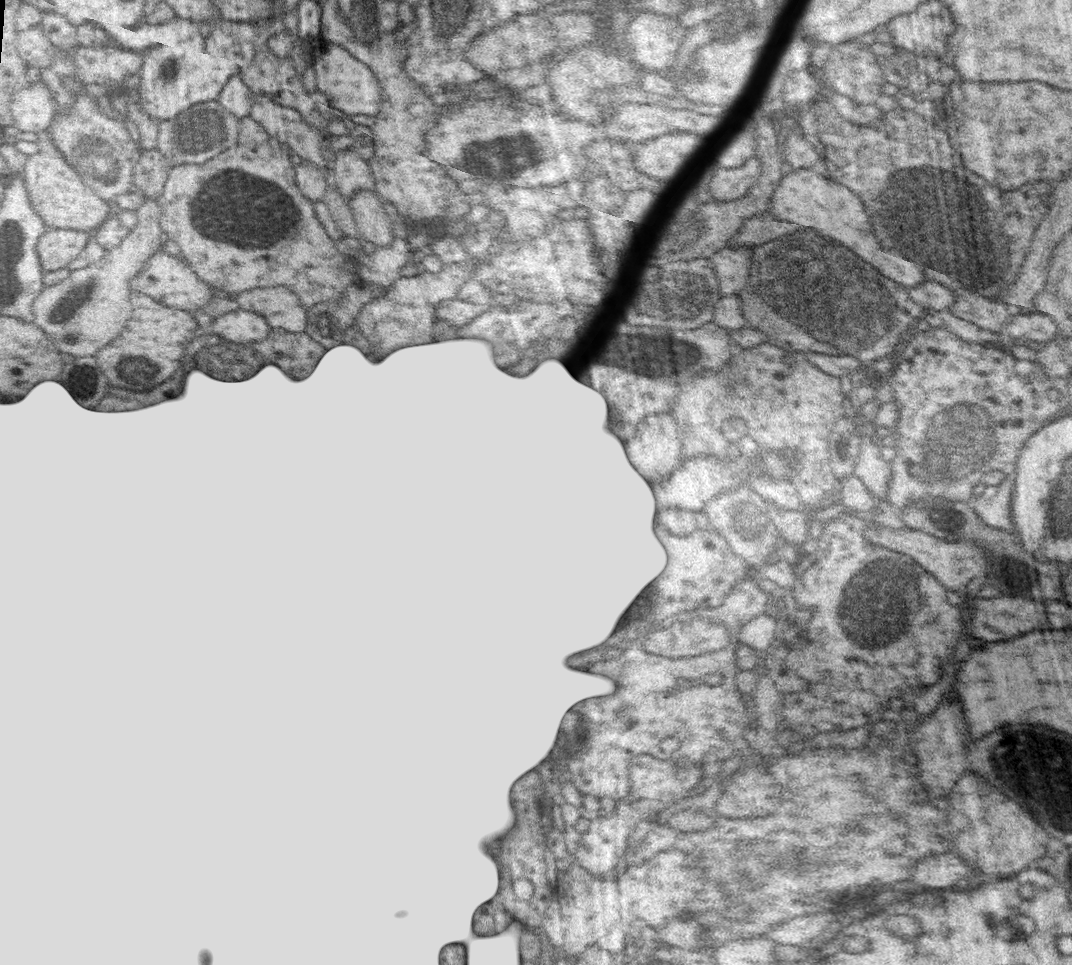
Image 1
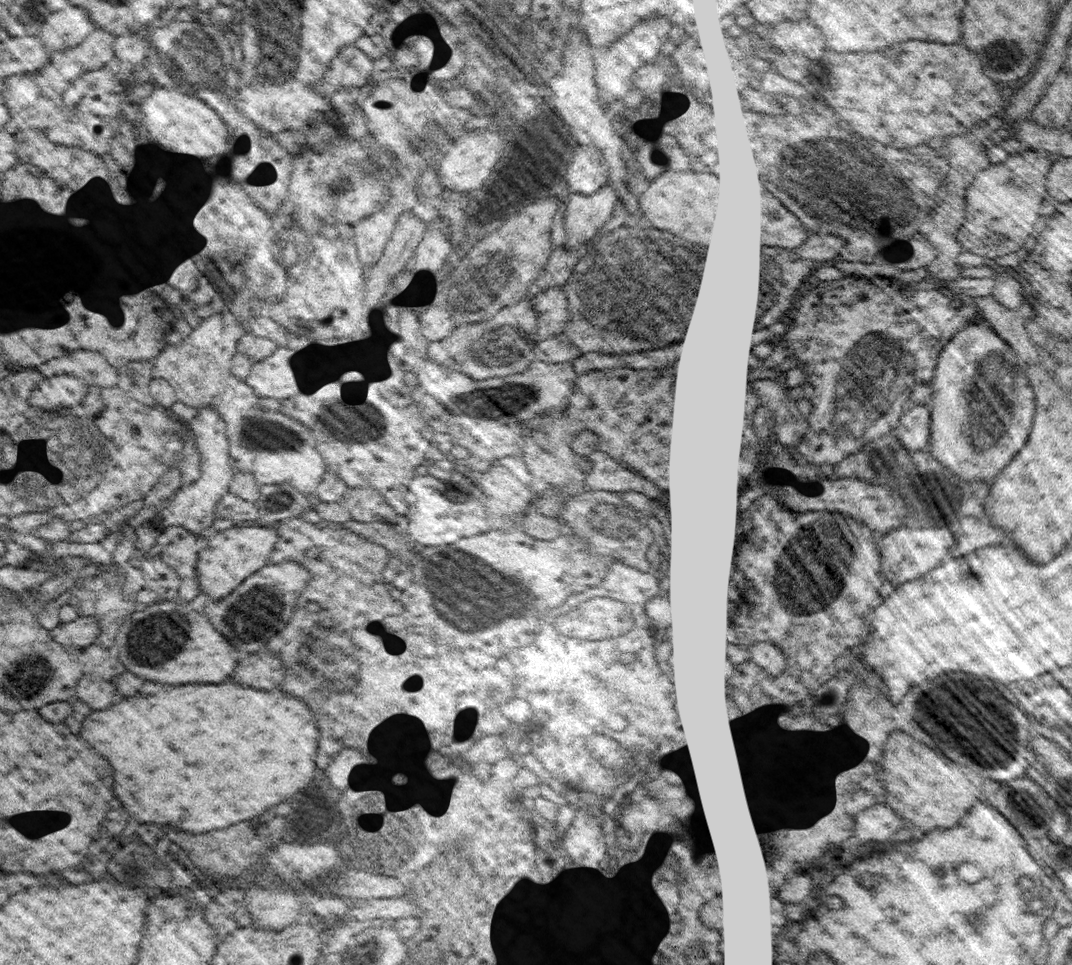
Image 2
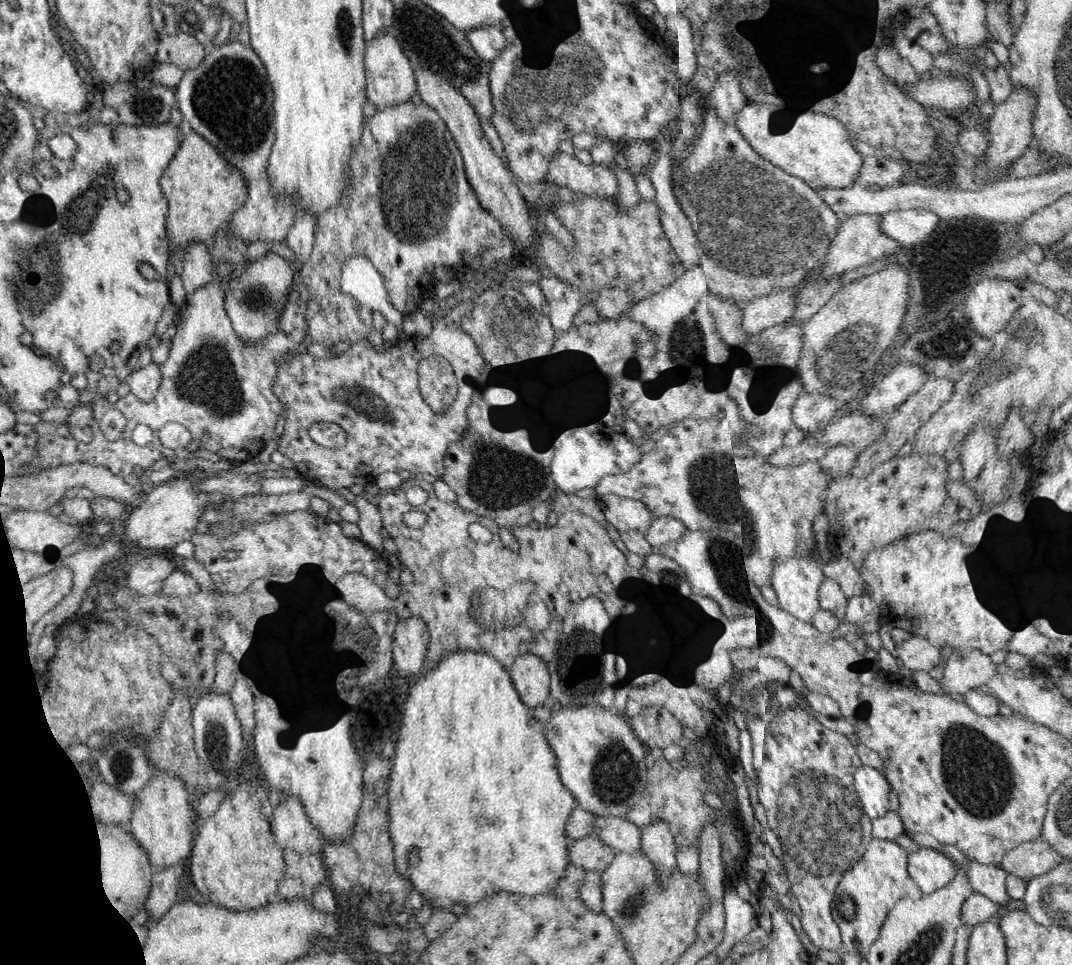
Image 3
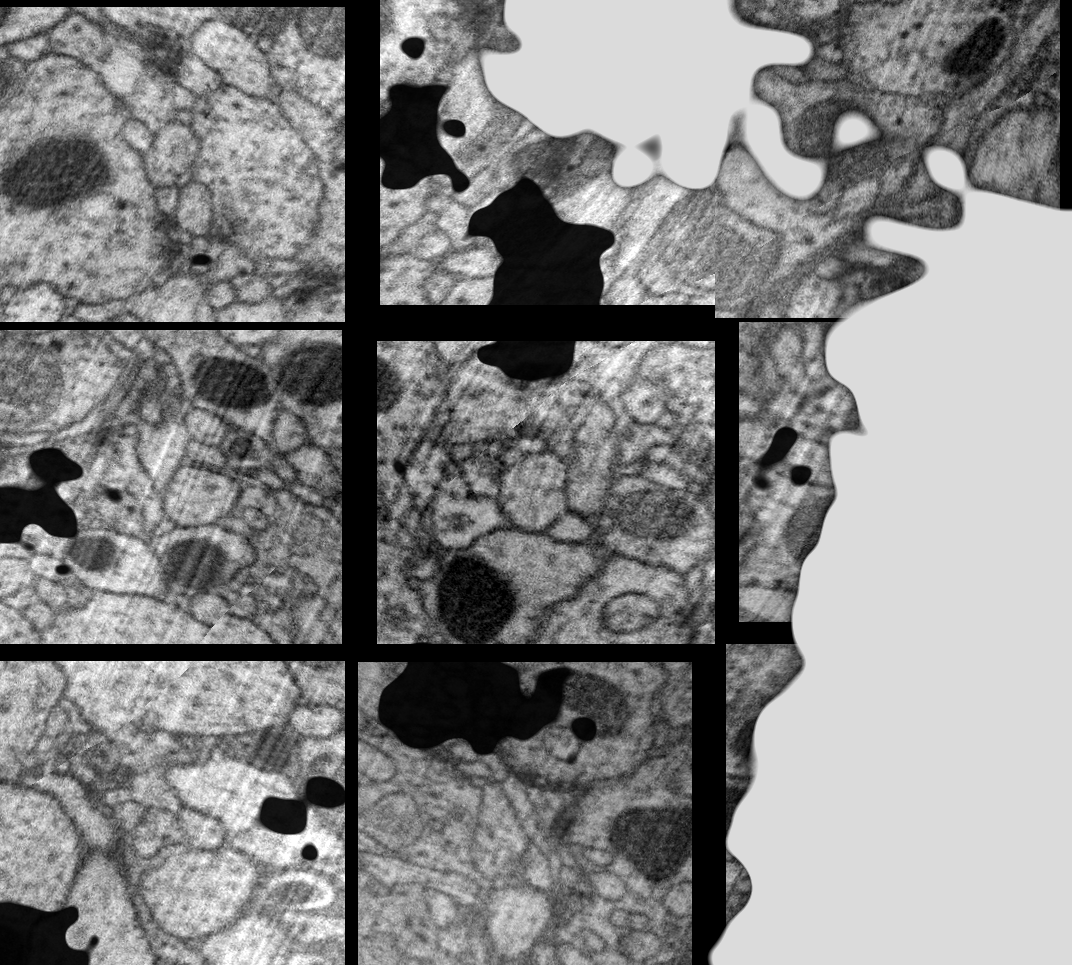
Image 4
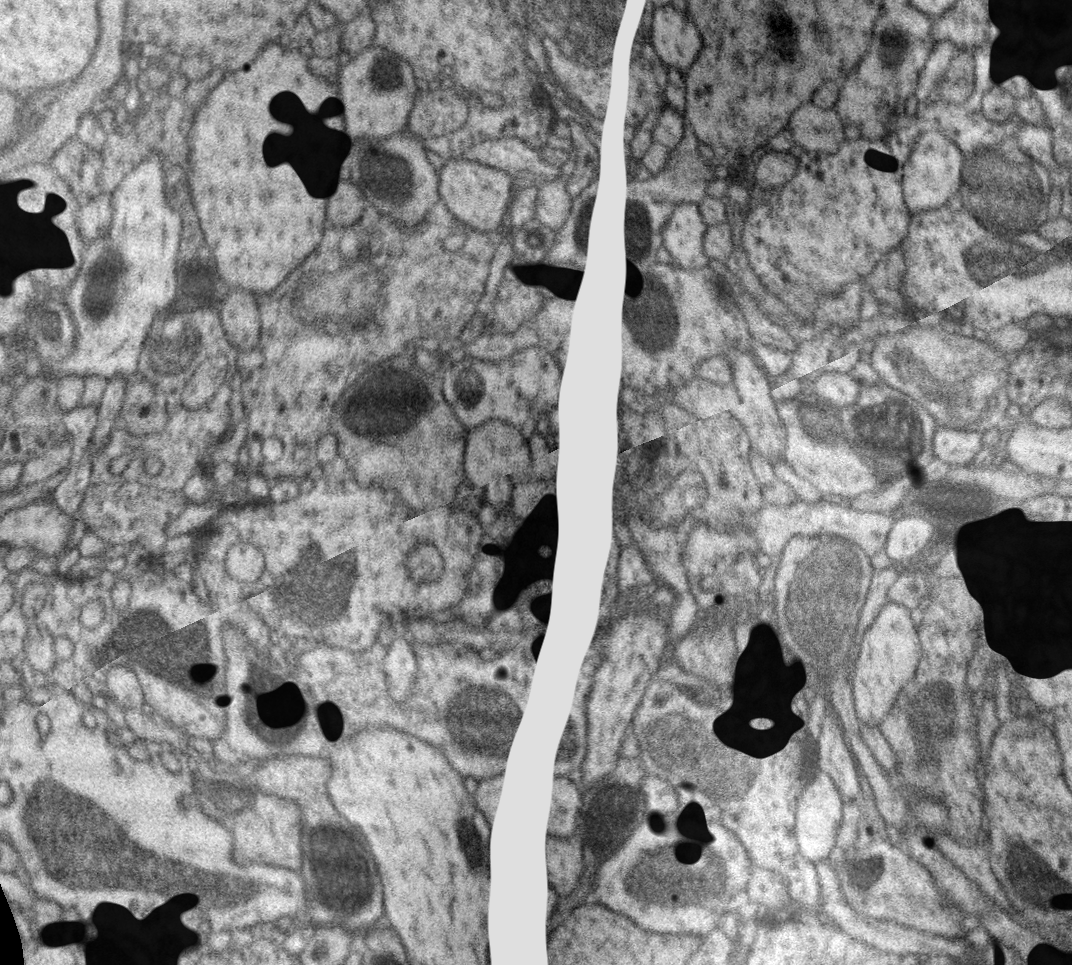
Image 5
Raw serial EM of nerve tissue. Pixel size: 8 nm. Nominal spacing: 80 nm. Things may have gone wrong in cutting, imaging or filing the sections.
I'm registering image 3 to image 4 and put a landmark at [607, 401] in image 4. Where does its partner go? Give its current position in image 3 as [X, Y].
[630, 324]

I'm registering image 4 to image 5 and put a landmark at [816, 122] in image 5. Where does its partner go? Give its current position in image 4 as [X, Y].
[162, 157]

